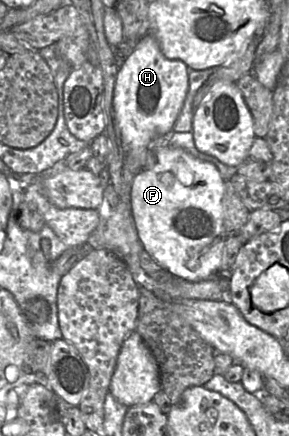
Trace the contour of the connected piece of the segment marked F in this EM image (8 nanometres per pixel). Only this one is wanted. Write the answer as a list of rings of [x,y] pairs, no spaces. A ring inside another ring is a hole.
[[[163,146],[155,151],[156,163],[149,170],[139,171],[133,178],[131,186],[131,207],[132,215],[137,228],[138,236],[144,249],[152,256],[152,258],[173,276],[190,282],[199,282],[210,277],[216,277],[219,274],[224,243],[226,236],[223,229],[223,196],[225,192],[225,181],[221,177],[218,169],[212,163],[202,161],[182,148]]]

